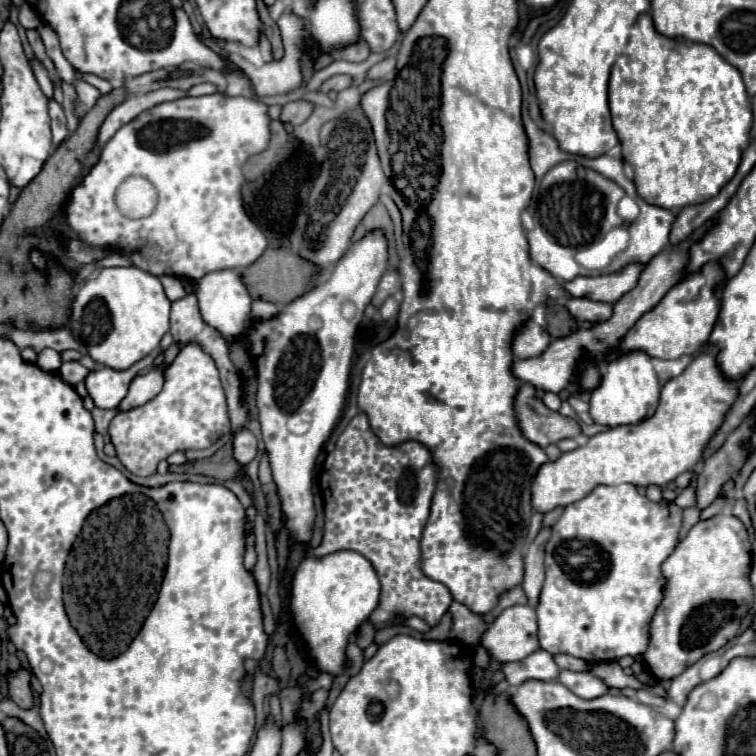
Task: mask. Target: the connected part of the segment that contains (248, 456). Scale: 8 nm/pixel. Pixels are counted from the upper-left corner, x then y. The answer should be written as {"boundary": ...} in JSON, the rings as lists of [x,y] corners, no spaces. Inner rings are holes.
{"boundary":[[[247,424],[234,439],[234,457],[240,465],[248,465],[258,451],[258,439],[250,433]]]}

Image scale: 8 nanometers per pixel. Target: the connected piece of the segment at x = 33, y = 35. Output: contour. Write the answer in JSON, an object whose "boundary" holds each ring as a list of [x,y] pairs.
{"boundary":[[[28,29],[28,31],[26,31],[26,37],[28,37],[28,43],[30,43],[34,55],[36,55],[36,57],[46,65],[46,69],[52,73],[52,79],[60,83],[60,79],[58,79],[58,75],[56,75],[56,71],[54,71],[54,65],[52,65],[52,61],[48,59],[48,55],[46,55],[46,51],[44,51],[44,45],[42,45],[42,39],[40,39],[38,31],[36,31],[36,29]]]}

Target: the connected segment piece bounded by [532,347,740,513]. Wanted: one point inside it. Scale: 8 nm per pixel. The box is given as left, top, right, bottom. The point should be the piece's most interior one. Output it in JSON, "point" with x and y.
{"point":[656,450]}

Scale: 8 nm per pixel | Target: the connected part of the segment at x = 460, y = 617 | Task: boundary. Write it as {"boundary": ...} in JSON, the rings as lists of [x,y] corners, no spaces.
{"boundary":[[[456,601],[450,605],[450,613],[454,617],[450,637],[464,645],[470,645],[470,647],[480,645],[480,639],[488,627],[486,621],[480,621],[480,615],[472,613],[468,607],[464,607],[462,603],[456,603]]]}

